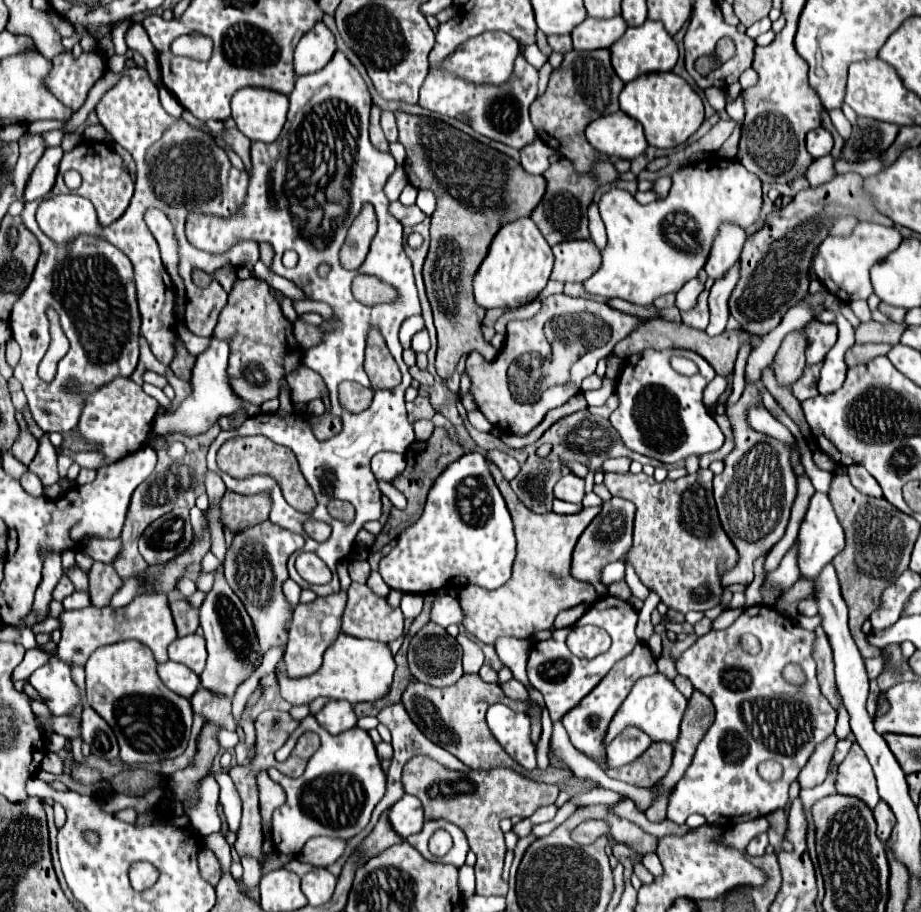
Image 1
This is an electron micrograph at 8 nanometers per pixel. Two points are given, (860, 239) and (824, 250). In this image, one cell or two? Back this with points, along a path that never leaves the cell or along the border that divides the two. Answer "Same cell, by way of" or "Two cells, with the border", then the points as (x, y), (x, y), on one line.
Same cell, by way of (842, 246)

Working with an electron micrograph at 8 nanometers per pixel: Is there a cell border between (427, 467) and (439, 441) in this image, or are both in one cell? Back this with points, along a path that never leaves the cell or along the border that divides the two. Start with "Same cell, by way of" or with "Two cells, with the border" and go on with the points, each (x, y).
Same cell, by way of (432, 454)

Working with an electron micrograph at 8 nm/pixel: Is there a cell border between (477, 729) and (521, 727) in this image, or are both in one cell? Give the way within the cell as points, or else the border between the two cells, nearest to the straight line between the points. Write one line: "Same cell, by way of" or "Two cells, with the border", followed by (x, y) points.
Two cells, with the border (504, 748), (497, 742), (497, 739), (495, 738), (495, 736), (493, 736), (493, 733), (489, 730), (489, 725), (486, 723), (486, 711), (488, 710)

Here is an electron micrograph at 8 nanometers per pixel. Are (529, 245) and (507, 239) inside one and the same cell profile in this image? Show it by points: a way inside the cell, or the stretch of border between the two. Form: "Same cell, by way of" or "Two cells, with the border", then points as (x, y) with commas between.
Same cell, by way of (518, 243)

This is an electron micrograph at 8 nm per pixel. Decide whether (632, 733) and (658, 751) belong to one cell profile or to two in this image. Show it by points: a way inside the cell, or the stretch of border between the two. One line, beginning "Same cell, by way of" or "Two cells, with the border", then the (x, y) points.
Two cells, with the border (608, 767), (617, 769), (627, 764), (632, 764), (649, 749), (652, 742)

